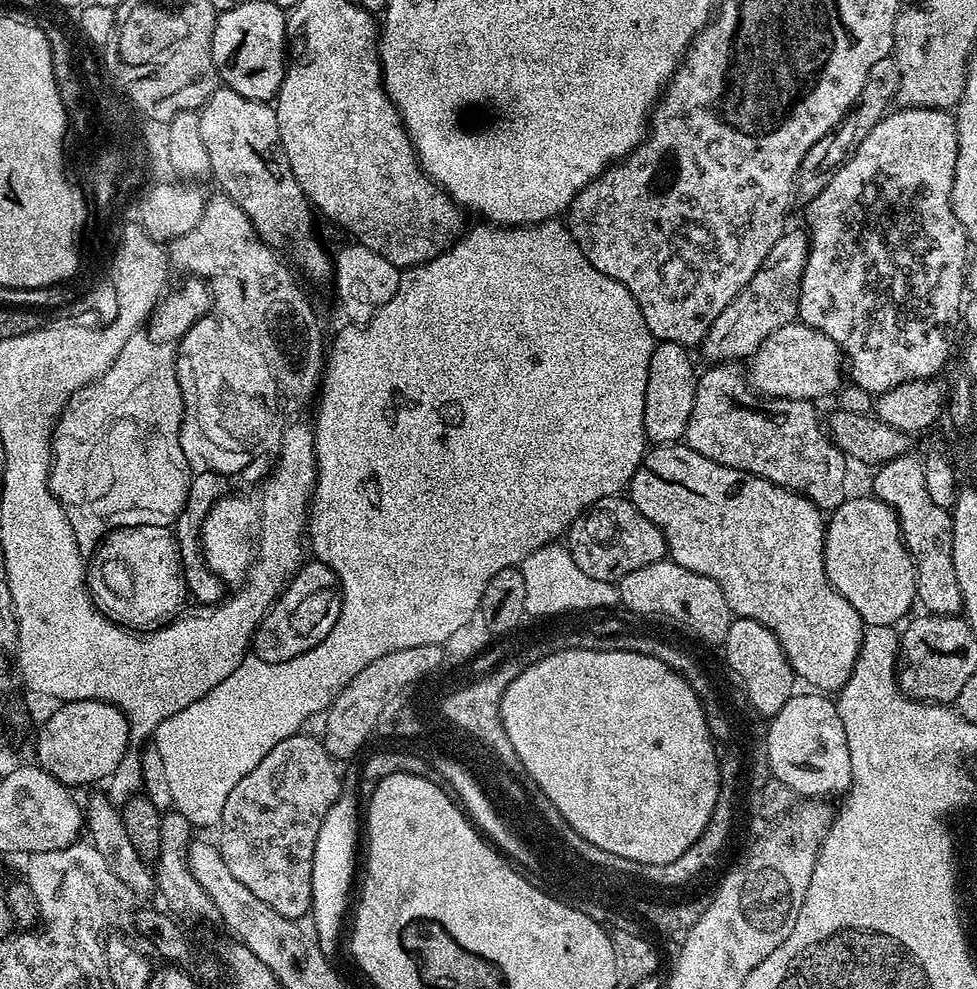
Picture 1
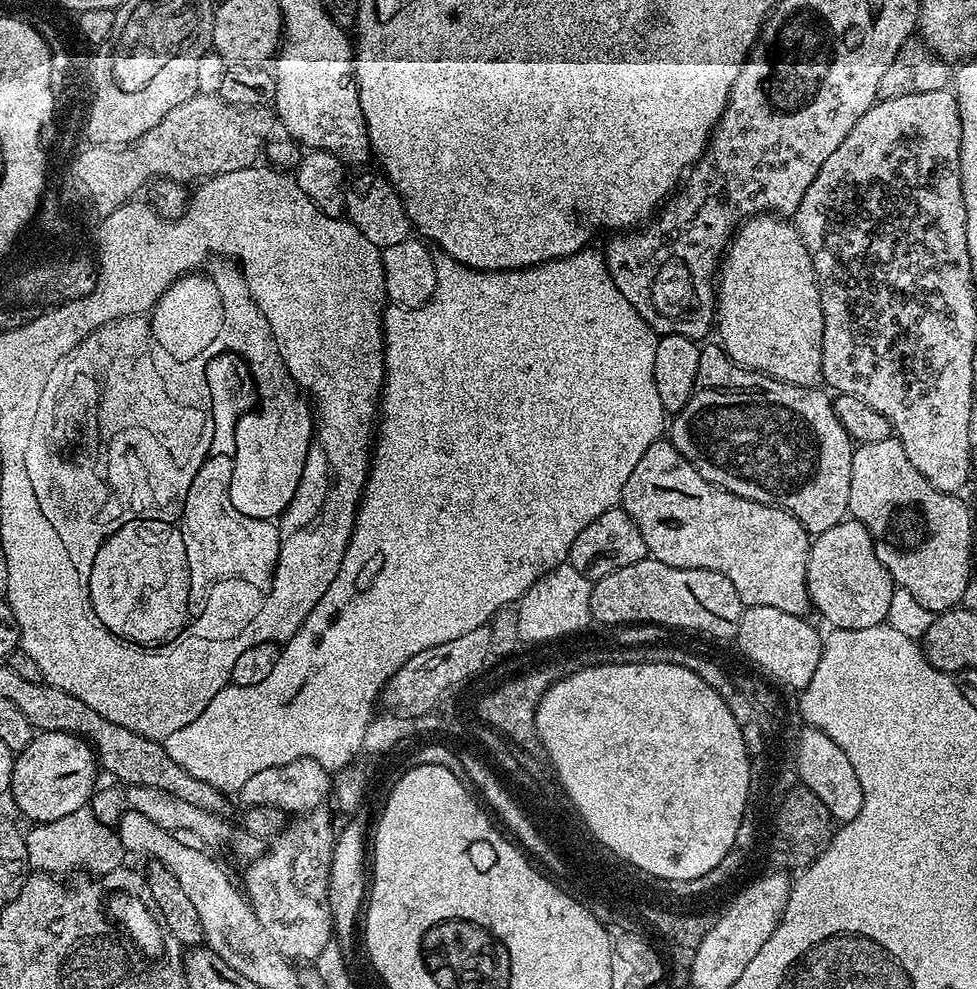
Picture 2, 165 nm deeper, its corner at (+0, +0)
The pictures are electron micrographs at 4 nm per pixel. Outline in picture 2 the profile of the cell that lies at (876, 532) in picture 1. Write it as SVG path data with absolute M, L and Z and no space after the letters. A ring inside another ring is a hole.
M845 519L843 524L819 533L811 541L808 550L808 598L811 607L815 611L817 608L829 620L832 628L862 630L866 626L885 623L893 591L892 575L876 557L876 545L872 543L872 535L866 530L866 526L860 524L860 521Z

